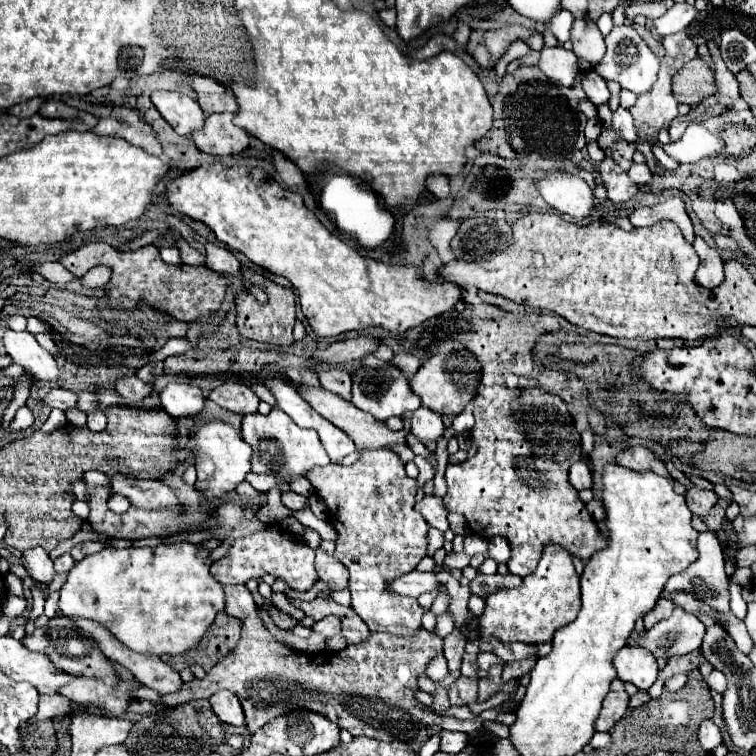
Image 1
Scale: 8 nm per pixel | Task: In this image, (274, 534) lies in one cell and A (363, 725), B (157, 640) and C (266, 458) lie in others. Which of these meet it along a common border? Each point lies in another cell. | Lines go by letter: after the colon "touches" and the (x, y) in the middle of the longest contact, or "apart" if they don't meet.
A: touches (234, 583)
B: touches (213, 576)
C: apart

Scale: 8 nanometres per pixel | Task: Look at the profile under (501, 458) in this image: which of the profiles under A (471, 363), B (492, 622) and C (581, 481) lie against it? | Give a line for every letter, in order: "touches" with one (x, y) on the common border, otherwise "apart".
A: touches (474, 395)
B: touches (542, 553)
C: touches (567, 474)

